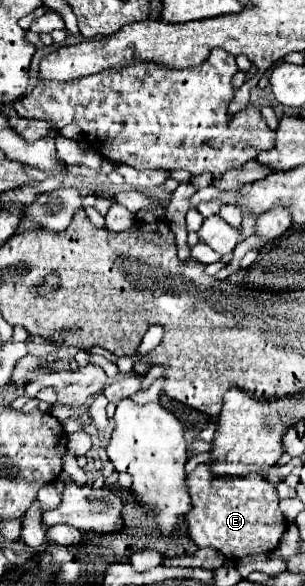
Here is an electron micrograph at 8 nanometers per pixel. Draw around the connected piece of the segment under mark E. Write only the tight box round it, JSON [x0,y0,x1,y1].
[187,465,287,559]

